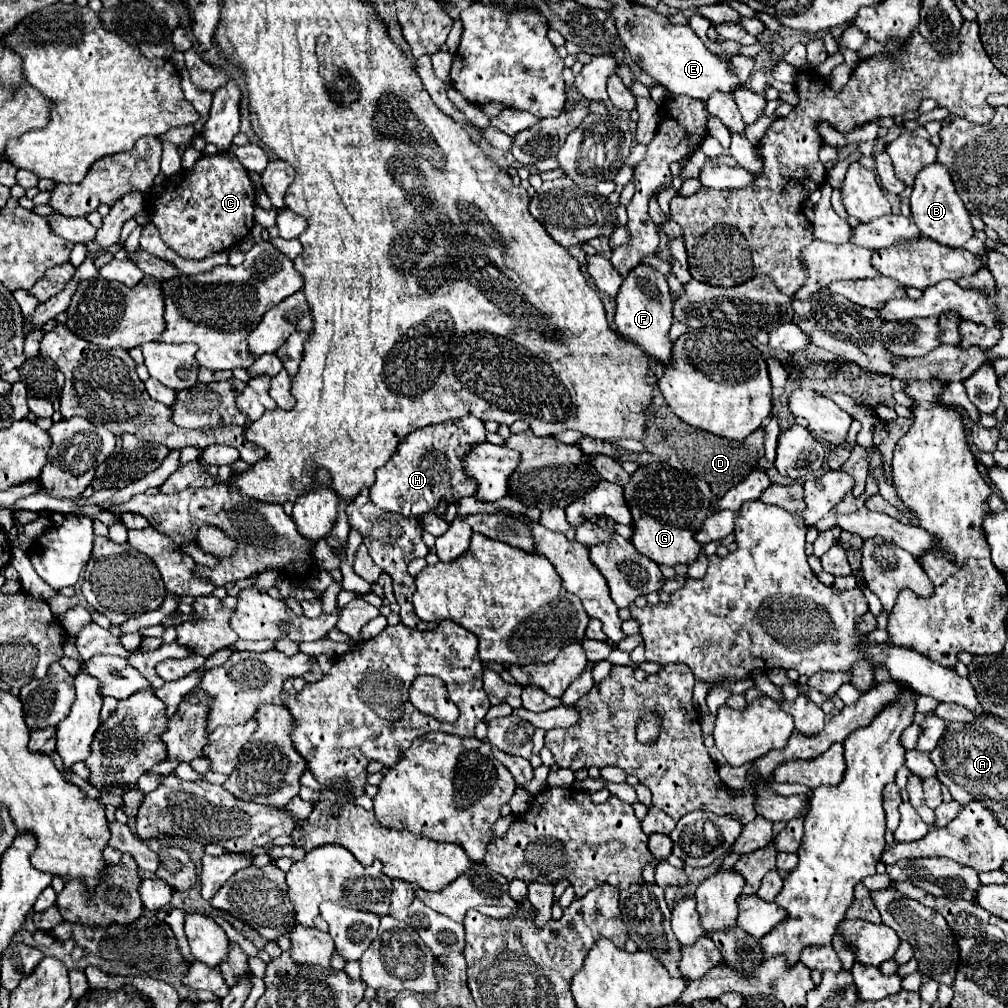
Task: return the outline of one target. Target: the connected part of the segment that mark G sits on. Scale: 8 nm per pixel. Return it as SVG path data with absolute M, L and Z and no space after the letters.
M662 462L640 466L630 476L630 482L624 484L624 500L634 520L634 536L630 538L634 548L656 564L676 566L694 562L700 552L694 534L710 512L710 496L710 486L696 476L682 474Z

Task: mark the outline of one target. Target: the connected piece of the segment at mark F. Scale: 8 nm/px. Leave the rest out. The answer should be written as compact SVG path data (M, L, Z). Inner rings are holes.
M638 264L628 272L616 296L616 326L624 338L636 342L654 360L662 364L672 362L672 342L668 340L672 326L672 294L664 274L648 264Z

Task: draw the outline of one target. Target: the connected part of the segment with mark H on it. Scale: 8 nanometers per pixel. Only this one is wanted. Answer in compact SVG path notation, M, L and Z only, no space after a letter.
M466 416L464 420L448 420L444 424L428 424L428 428L418 428L416 432L412 432L404 438L404 442L398 446L396 454L390 458L390 462L376 472L376 482L370 488L372 502L382 510L396 512L400 516L418 516L422 512L436 510L440 500L446 500L448 506L450 506L464 496L474 496L476 486L470 478L464 476L462 456L476 442L484 442L484 440L486 440L484 424L482 424L482 420L476 420L474 416Z

